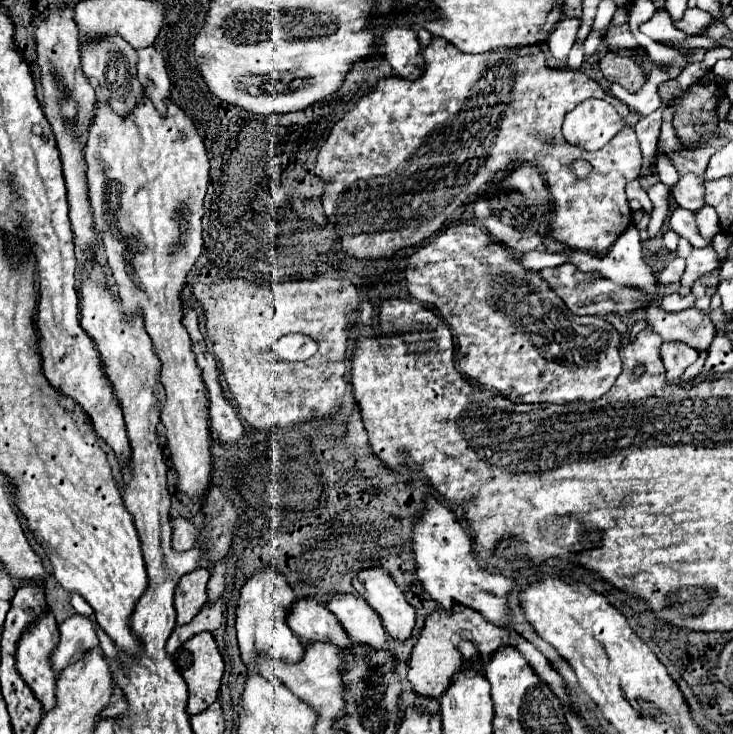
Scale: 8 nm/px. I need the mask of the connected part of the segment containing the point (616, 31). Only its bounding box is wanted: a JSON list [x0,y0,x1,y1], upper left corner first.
[602,23,640,51]

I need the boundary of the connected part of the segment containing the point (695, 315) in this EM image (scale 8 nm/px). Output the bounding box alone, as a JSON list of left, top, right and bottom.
[644,307,716,351]

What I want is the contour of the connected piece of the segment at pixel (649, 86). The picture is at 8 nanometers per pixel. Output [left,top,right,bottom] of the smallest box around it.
[608,83,660,115]

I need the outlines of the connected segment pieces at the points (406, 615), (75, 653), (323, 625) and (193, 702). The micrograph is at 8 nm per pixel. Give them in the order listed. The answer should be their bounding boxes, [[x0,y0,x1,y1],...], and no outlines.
[[352,567,414,641],[50,615,98,673],[286,599,352,649],[174,631,224,715]]

